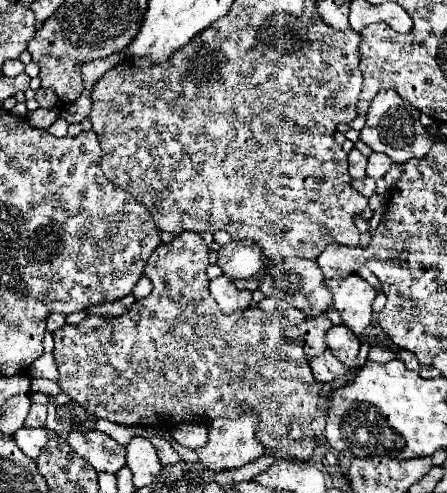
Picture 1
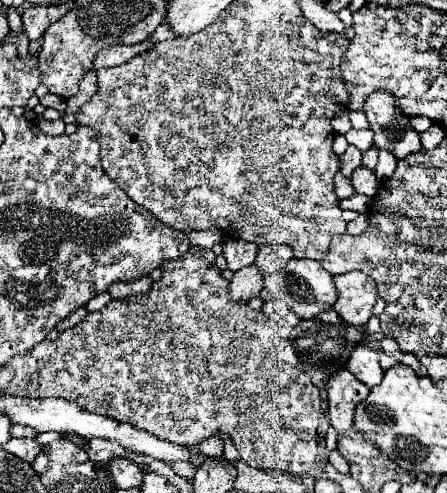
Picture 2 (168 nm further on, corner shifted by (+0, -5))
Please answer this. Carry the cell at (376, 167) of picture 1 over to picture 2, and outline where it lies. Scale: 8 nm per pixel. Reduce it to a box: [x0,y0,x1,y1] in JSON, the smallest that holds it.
[350,167,378,197]

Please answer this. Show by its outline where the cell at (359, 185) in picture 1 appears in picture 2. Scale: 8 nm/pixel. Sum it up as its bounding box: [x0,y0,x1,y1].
[334,173,354,199]

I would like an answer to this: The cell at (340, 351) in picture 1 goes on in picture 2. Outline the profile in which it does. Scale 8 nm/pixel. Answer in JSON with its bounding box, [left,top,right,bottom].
[346,345,384,387]

